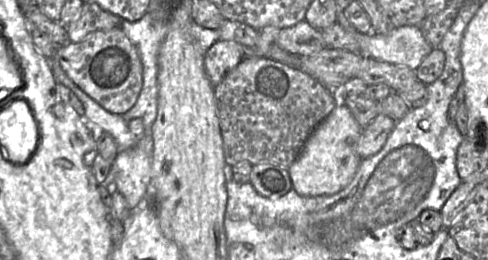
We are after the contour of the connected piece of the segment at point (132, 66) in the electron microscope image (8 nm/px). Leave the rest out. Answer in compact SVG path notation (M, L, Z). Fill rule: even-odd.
M121 28L98 30L80 42L57 46L55 58L66 75L107 111L123 115L135 104L143 68L137 47Z

